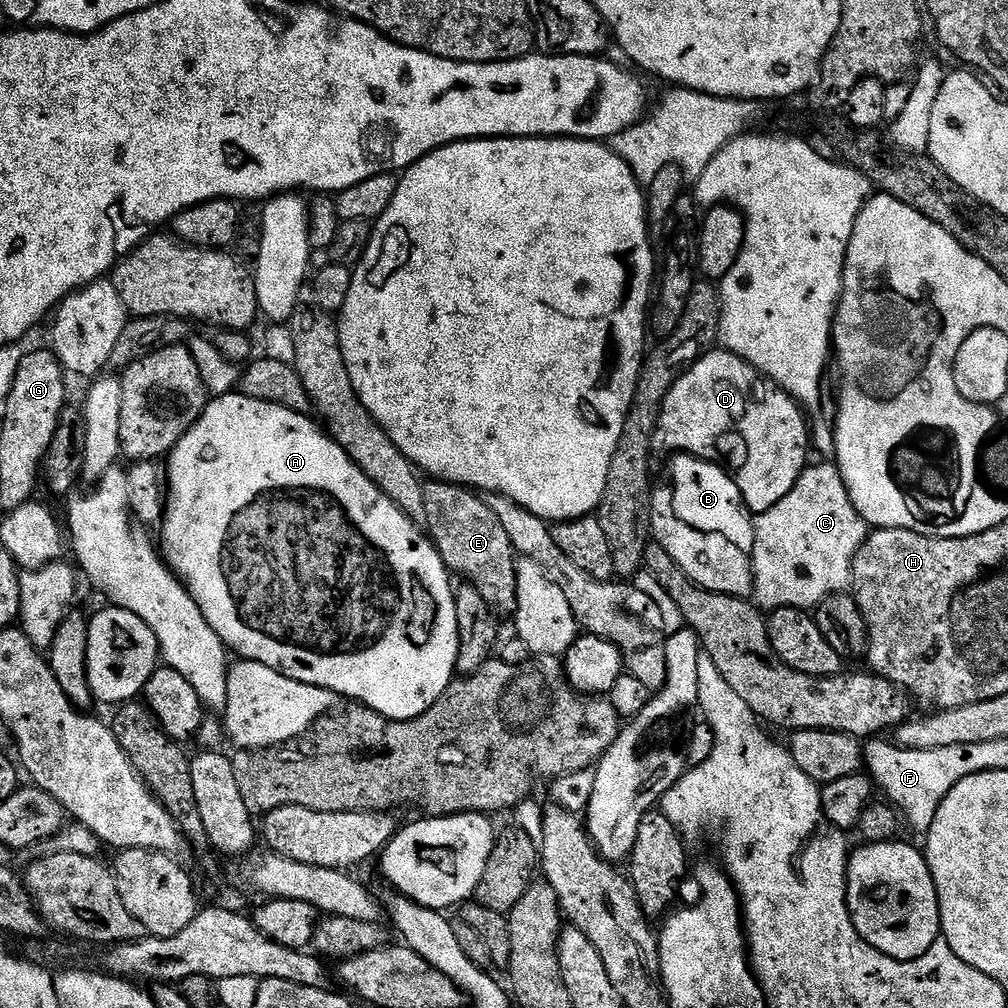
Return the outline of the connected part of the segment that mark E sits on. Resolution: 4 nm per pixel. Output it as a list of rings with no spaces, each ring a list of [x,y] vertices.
[[[444,480],[425,483],[424,497],[426,514],[423,523],[448,571],[457,577],[464,576],[460,578],[473,584],[482,598],[486,598],[493,612],[515,613],[518,598],[518,553],[510,542],[510,537],[506,535],[502,522],[498,522],[498,517],[494,515],[494,510],[490,510],[490,506],[486,506],[484,499],[475,491],[458,484],[447,484]]]

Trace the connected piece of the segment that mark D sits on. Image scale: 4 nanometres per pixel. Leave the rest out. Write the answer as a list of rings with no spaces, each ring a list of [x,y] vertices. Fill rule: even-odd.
[[[727,350],[716,351],[705,352],[687,372],[681,374],[678,382],[674,382],[670,394],[666,394],[666,402],[654,430],[652,451],[663,458],[669,454],[688,453],[726,466],[729,475],[740,487],[749,511],[759,514],[770,510],[770,506],[778,506],[778,502],[782,502],[782,498],[794,490],[794,482],[798,482],[808,467],[808,418],[793,396],[782,391],[774,381],[761,376],[759,370],[750,366],[750,362]]]

